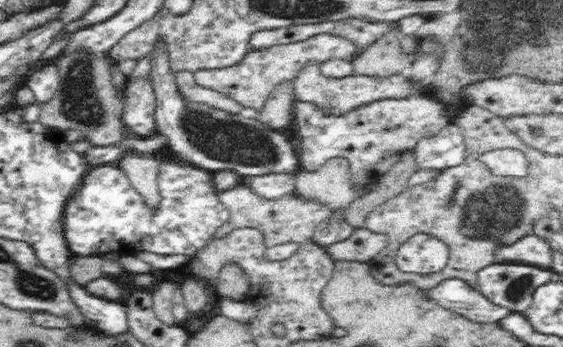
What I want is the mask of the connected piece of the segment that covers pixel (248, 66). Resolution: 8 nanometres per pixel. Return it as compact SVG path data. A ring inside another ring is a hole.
M321 34L299 43L276 45L264 50L255 49L236 66L223 69L202 69L194 72L194 79L200 86L223 92L241 105L244 111L260 114L272 93L280 85L293 84L303 68L311 64L319 67L329 60L352 61L356 56L351 42L339 36Z

